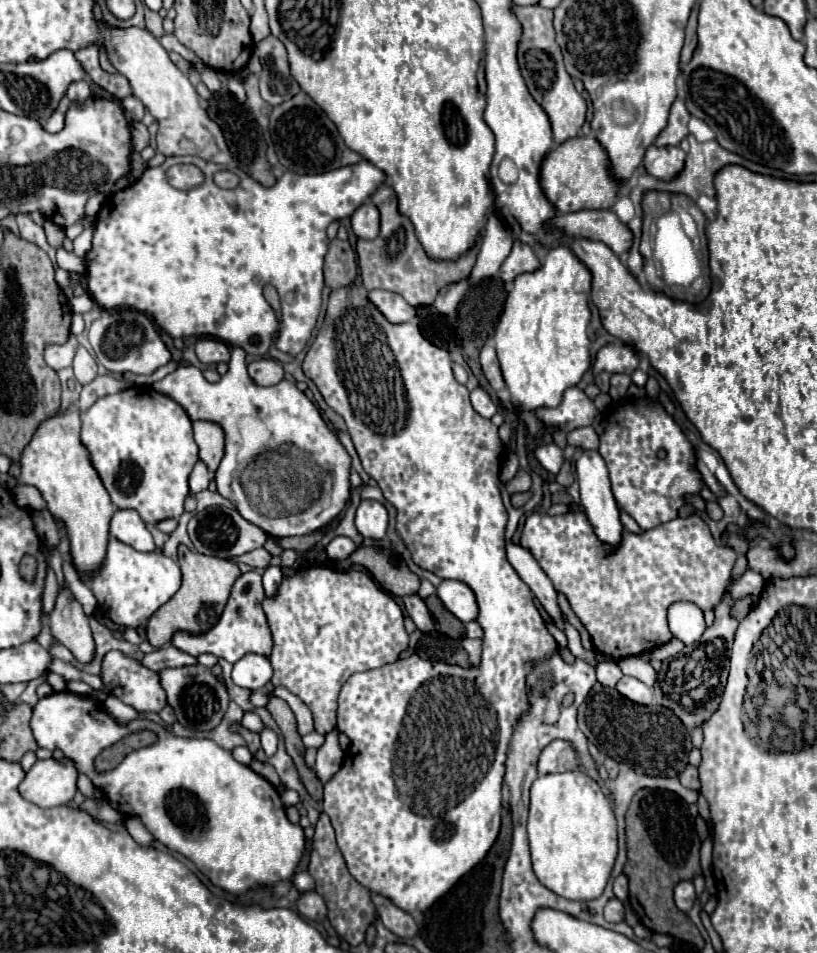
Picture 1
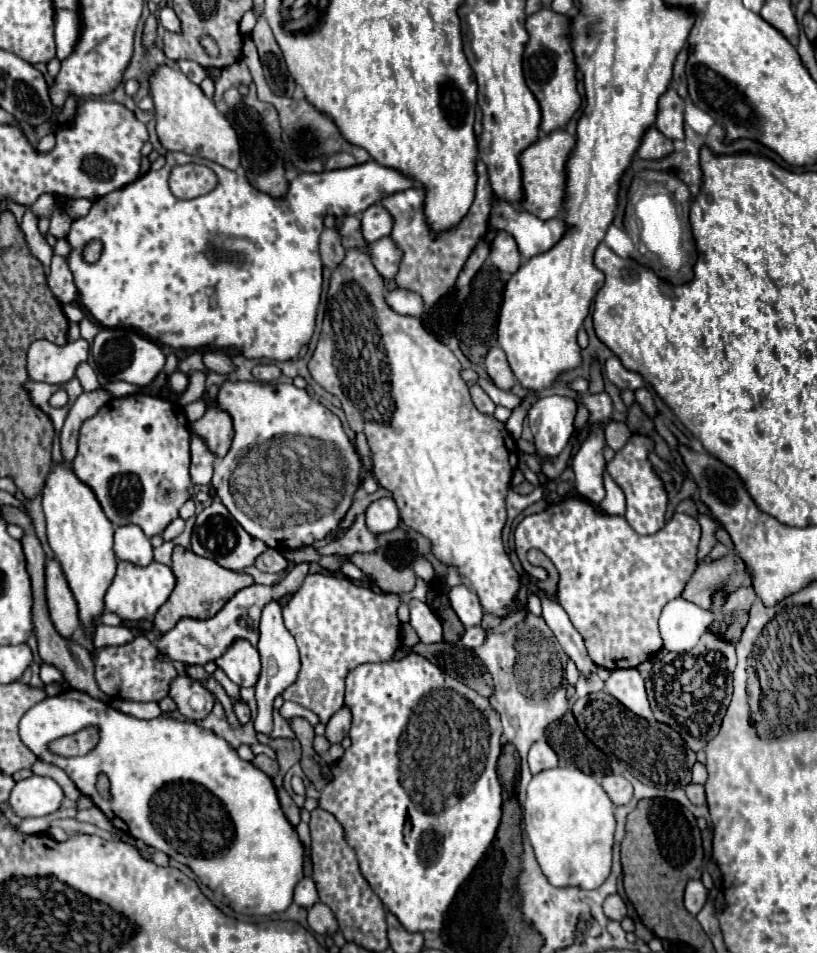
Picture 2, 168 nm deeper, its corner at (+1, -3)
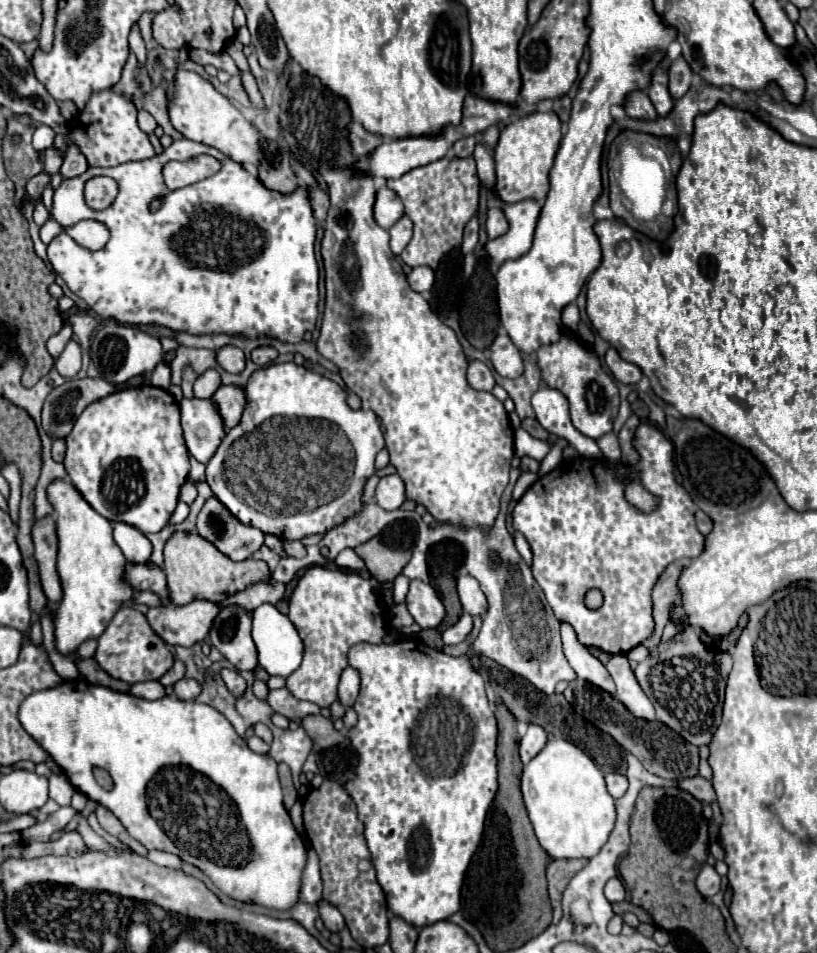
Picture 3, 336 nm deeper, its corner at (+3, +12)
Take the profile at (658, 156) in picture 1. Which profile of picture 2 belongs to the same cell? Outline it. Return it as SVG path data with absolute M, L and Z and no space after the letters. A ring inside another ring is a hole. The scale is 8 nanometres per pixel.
M654 125L646 129L646 133L640 141L640 147L638 147L638 155L642 159L660 159L672 151L674 151L672 141L668 137L660 135L660 131Z

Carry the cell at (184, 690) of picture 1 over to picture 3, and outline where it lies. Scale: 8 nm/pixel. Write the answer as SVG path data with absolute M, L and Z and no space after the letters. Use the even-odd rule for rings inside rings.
M182 678L174 684L174 694L180 698L180 700L194 700L198 694L202 692L202 686L198 680L194 678Z

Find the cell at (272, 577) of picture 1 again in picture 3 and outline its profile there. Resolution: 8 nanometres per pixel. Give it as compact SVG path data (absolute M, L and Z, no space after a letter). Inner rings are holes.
M262 604L252 614L254 614L252 638L258 648L258 666L264 668L270 676L288 678L302 662L302 640L296 632L294 624L274 604Z

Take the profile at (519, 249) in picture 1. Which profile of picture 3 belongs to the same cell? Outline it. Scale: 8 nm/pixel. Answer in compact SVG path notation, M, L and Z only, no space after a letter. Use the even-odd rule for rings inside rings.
M490 208L488 210L488 220L486 220L486 232L488 232L488 238L494 240L498 236L504 236L508 232L508 222L502 214L500 208Z

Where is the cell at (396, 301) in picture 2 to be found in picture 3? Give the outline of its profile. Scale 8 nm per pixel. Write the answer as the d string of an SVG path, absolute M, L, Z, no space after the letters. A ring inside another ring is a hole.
M426 266L414 268L406 278L408 278L410 288L414 292L420 292L420 294L428 292L432 288L432 284L434 284L434 272L432 272L432 268L426 268Z

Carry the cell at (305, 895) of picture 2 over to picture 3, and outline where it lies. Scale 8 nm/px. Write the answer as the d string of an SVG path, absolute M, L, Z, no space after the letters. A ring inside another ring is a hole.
M314 849L307 851L307 863L300 884L300 902L316 904L322 898L322 880L320 880L319 858Z

